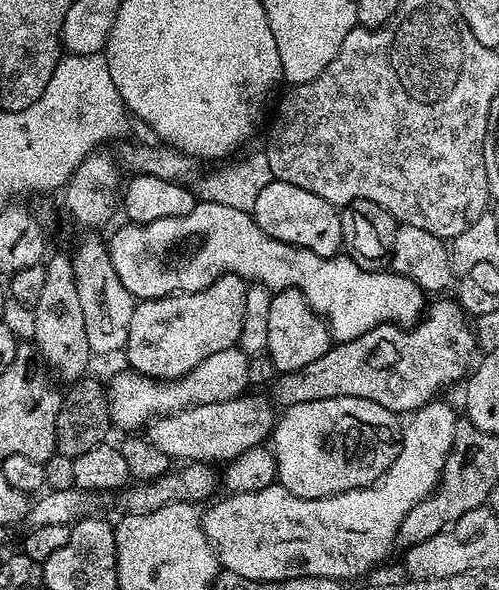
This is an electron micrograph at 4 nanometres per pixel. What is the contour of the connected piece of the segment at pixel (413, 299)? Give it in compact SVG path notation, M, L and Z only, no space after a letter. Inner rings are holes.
M198 202L185 216L158 218L158 222L149 224L128 222L125 225L113 234L112 240L107 241L108 253L114 274L118 274L122 286L126 286L137 301L175 296L177 292L197 292L210 286L219 276L240 276L246 282L263 284L269 290L297 288L312 311L328 323L328 330L336 342L353 340L358 338L358 334L366 334L366 330L374 330L374 326L383 324L411 326L426 311L426 293L410 278L391 270L371 272L371 267L361 266L344 254L319 256L305 248L278 242L267 236L249 213L233 206Z

